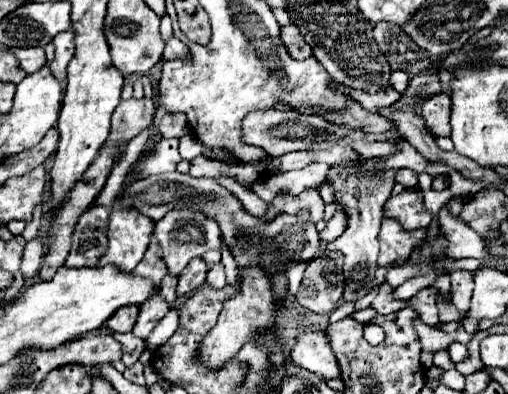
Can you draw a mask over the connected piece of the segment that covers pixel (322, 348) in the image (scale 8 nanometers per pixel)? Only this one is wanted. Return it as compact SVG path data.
M308 327L297 337L297 342L290 352L291 360L320 378L338 378L340 366L332 354L324 330Z

